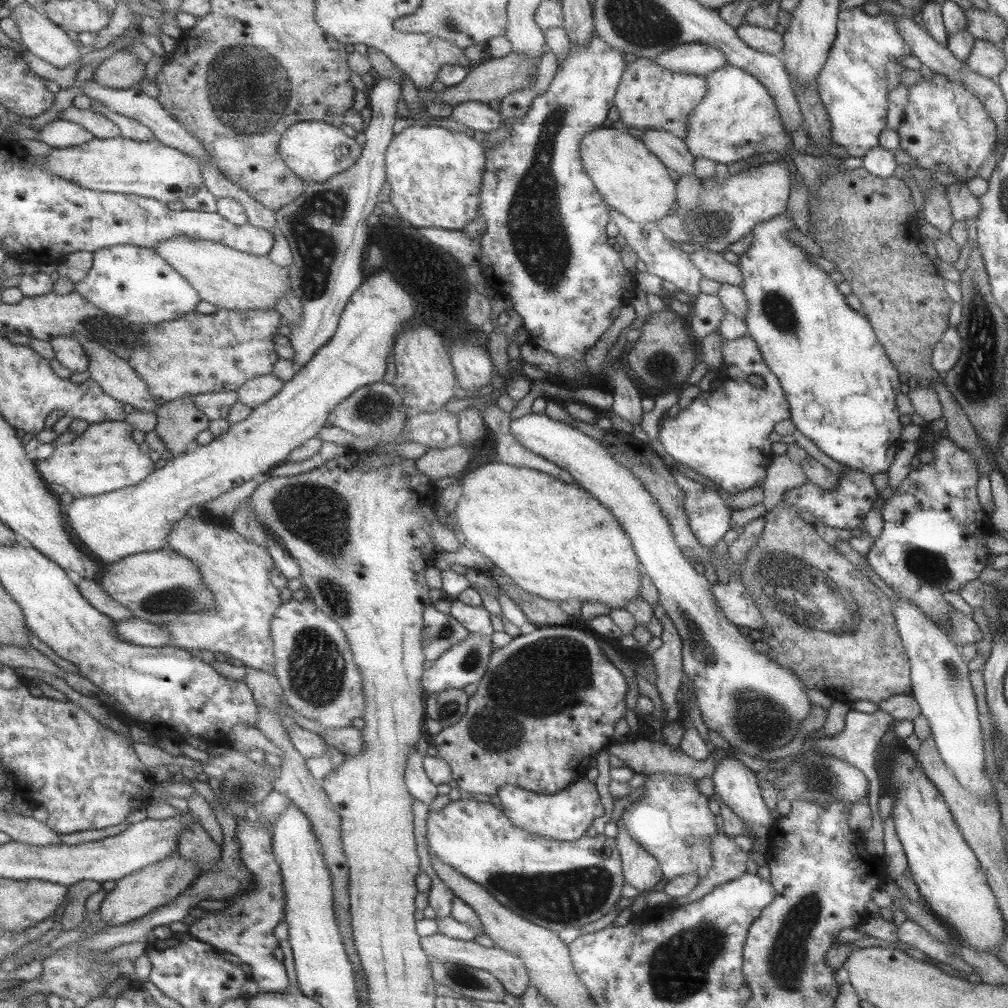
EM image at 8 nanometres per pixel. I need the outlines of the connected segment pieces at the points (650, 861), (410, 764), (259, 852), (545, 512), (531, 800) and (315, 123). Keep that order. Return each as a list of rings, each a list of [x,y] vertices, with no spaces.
[[[617,819],[615,824],[617,832],[614,841],[620,856],[624,882],[631,885],[639,893],[657,889],[665,880],[658,860],[655,860],[651,853],[645,851],[643,847],[639,846],[639,843],[636,843],[628,835],[623,819]]]
[[[414,748],[407,757],[406,783],[411,796],[431,807],[431,800],[437,796],[436,784],[433,784],[425,774],[422,760]]]
[[[250,819],[239,823],[238,837],[241,845],[240,855],[243,857],[243,862],[247,865],[247,868],[256,876],[256,888],[225,900],[230,903],[230,906],[223,911],[215,911],[214,913],[207,911],[207,915],[203,919],[195,920],[189,926],[188,932],[202,942],[211,944],[221,952],[231,953],[239,957],[243,964],[249,965],[252,968],[251,978],[257,983],[260,993],[283,993],[290,988],[289,976],[287,976],[285,964],[279,962],[273,956],[273,950],[279,948],[279,940],[273,936],[273,930],[275,930],[277,924],[287,918],[286,889],[284,876],[282,876],[282,865],[274,850],[273,832],[270,831],[270,826],[266,822]]]
[[[491,461],[489,464],[483,464],[479,468],[475,468],[465,477],[459,477],[458,483],[461,487],[461,495],[458,498],[455,506],[454,521],[459,527],[461,534],[464,536],[465,544],[476,548],[483,556],[489,558],[495,567],[499,568],[516,587],[531,592],[541,598],[559,602],[566,600],[577,600],[583,602],[599,602],[607,605],[610,609],[621,609],[632,598],[639,594],[639,581],[641,576],[637,572],[637,568],[641,565],[637,560],[634,548],[632,547],[629,537],[625,534],[623,527],[611,515],[607,508],[603,507],[593,496],[587,491],[581,489],[577,485],[569,485],[562,481],[556,480],[551,476],[539,473],[538,471],[529,468],[516,468],[509,464],[498,463]]]
[[[585,775],[553,794],[531,792],[513,784],[504,784],[499,787],[496,795],[501,802],[503,814],[514,827],[546,839],[572,841],[581,838],[592,820],[604,812],[594,783],[588,781]]]
[[[309,120],[288,128],[282,136],[279,150],[283,160],[308,184],[327,182],[346,171],[361,158],[364,146],[355,137],[347,136],[340,127],[321,120]]]

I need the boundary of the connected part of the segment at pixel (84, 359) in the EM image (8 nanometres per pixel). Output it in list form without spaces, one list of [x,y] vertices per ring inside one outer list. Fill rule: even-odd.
[[[61,335],[50,341],[50,344],[53,346],[55,358],[71,372],[90,370],[90,356],[79,339]]]

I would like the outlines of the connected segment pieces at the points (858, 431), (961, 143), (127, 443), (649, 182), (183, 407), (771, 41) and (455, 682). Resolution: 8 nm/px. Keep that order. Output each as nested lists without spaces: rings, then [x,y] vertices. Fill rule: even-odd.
[[[786,212],[777,214],[769,220],[759,222],[753,226],[751,244],[747,251],[739,254],[740,259],[735,263],[742,272],[743,283],[741,288],[748,302],[748,311],[743,322],[746,324],[748,335],[755,341],[756,347],[763,357],[763,362],[779,381],[784,392],[784,399],[788,402],[788,411],[790,412],[788,419],[793,422],[795,428],[803,433],[803,436],[811,441],[820,452],[823,452],[831,460],[839,462],[843,467],[847,466],[847,469],[860,471],[869,476],[886,472],[893,461],[895,453],[897,453],[898,446],[903,442],[899,439],[902,425],[899,423],[900,413],[895,405],[895,396],[900,392],[900,382],[897,379],[899,372],[885,354],[884,348],[879,344],[879,341],[876,340],[874,330],[867,322],[867,319],[845,303],[845,296],[837,291],[837,287],[829,279],[828,273],[809,261],[809,257],[805,255],[806,250],[793,245],[791,241],[787,240],[785,234],[793,227],[795,226]]]
[[[932,72],[932,79],[921,78],[907,88],[907,104],[897,127],[898,149],[903,150],[923,169],[953,172],[959,182],[978,174],[981,163],[991,154],[996,139],[993,119],[962,84]]]
[[[127,421],[90,423],[90,427],[68,444],[58,445],[47,459],[39,459],[39,473],[48,484],[57,484],[76,498],[90,497],[137,486],[157,472],[149,454],[133,440],[134,426]]]
[[[608,124],[583,135],[579,143],[583,170],[608,208],[629,220],[655,223],[671,212],[676,202],[675,183],[661,161],[639,139]]]
[[[194,395],[163,403],[156,413],[159,422],[155,431],[175,458],[186,453],[189,444],[210,428],[211,419],[199,410]]]
[[[753,24],[737,26],[736,34],[743,44],[757,52],[780,55],[782,50],[781,34],[773,29],[765,29]]]
[[[469,633],[465,639],[461,639],[445,653],[439,655],[438,659],[433,661],[432,667],[423,671],[421,680],[423,698],[428,694],[433,694],[433,692],[445,689],[461,689],[466,684],[479,682],[485,674],[492,649],[490,636]]]

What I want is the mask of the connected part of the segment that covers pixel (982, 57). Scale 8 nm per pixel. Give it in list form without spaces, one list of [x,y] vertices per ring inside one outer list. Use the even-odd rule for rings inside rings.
[[[979,39],[974,40],[968,57],[963,62],[973,72],[990,79],[995,79],[1006,67],[1006,58],[1002,47]]]

